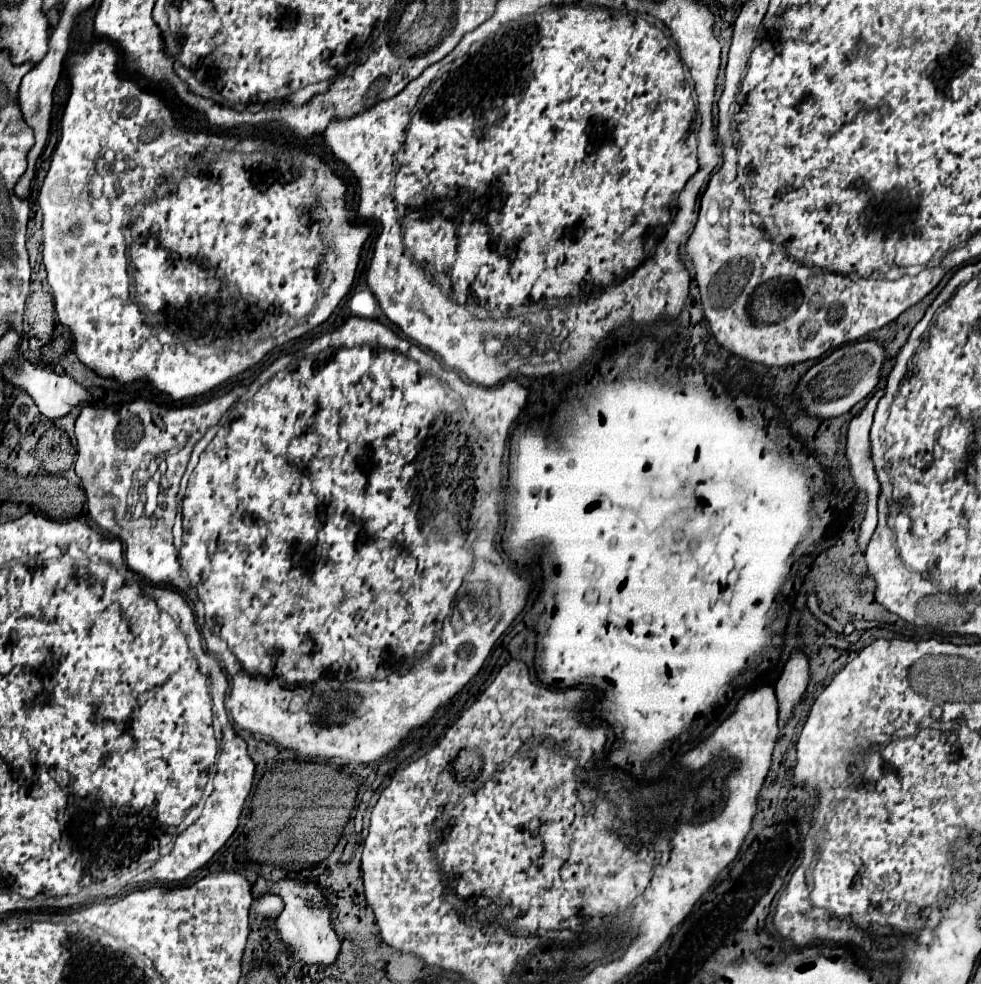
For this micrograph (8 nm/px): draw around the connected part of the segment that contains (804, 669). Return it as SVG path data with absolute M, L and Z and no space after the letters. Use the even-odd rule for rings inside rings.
M802 650L792 652L790 660L786 662L778 682L776 682L776 698L780 702L778 714L780 714L780 728L788 722L792 716L794 704L800 702L802 694L806 692L808 680L810 680L810 668L808 668L808 656Z

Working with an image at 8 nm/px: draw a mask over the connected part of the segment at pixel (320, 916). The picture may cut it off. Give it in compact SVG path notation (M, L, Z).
M258 878L256 888L252 890L254 898L270 892L278 894L284 900L284 912L274 920L274 928L282 942L292 946L292 958L302 960L306 964L332 964L340 950L340 940L336 938L334 928L330 926L330 908L324 904L324 896L316 884L302 884L296 880L280 880L280 882L266 882Z

